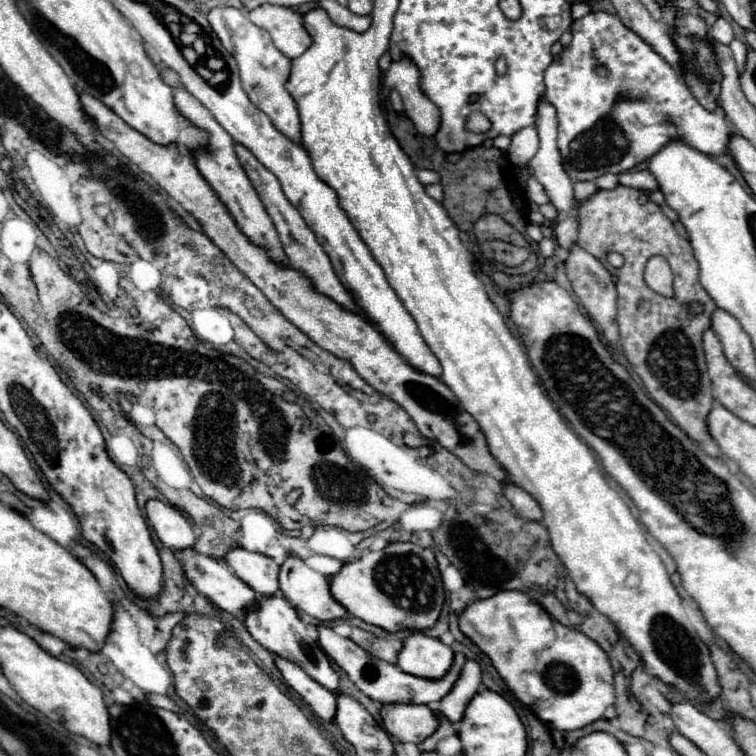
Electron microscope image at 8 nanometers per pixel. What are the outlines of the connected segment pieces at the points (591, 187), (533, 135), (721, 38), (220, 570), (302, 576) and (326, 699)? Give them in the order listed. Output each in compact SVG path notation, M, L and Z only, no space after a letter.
M576 181L574 183L574 197L578 199L578 203L582 203L582 199L588 199L590 195L594 195L594 191L598 191L594 181Z
M524 127L522 131L512 135L512 143L508 147L508 157L514 165L528 163L538 151L538 133L534 127Z
M718 17L718 21L710 27L710 35L712 35L714 41L718 41L718 43L722 43L722 45L728 45L728 43L734 39L732 25L730 25L726 19L722 19L722 17Z
M190 547L190 549L176 549L174 555L176 555L176 559L182 563L186 577L190 579L192 587L194 587L198 593L206 595L206 597L208 597L212 603L216 603L220 609L224 609L224 611L236 615L238 619L242 619L242 611L246 611L246 607L250 607L250 603L254 603L256 593L254 593L240 577L236 577L234 571L228 569L228 565L226 565L224 559L214 559L214 557L202 555L202 553L198 553L196 549L192 549L192 547Z
M288 557L280 565L280 591L300 611L318 621L334 621L348 617L346 609L334 601L326 575L310 569L302 559Z
M274 657L274 663L280 669L284 681L314 709L314 713L324 721L332 721L334 707L336 707L336 703L334 703L336 695L332 695L320 683L310 679L310 675L306 675L296 663L292 663L284 657Z

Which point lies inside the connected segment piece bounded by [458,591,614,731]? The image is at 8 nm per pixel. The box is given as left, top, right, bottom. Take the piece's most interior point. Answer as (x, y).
(568, 680)

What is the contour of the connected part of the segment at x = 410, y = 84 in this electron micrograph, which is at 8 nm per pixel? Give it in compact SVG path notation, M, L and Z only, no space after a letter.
M402 57L392 61L390 69L384 73L384 83L400 93L406 115L414 121L418 133L434 135L438 131L440 111L422 91L420 69L412 63L412 59Z

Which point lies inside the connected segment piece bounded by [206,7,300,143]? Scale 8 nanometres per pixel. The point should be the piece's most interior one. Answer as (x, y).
(264, 71)

